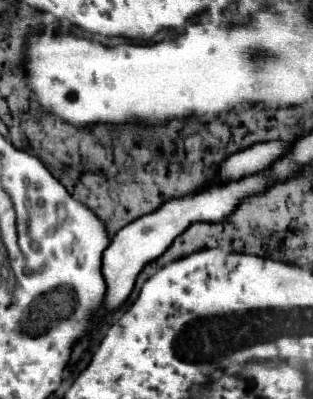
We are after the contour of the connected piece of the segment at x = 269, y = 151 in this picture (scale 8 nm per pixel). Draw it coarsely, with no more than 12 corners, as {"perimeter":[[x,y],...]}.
{"perimeter":[[262,142],[232,154],[220,182],[256,174],[288,150],[288,142]]}

